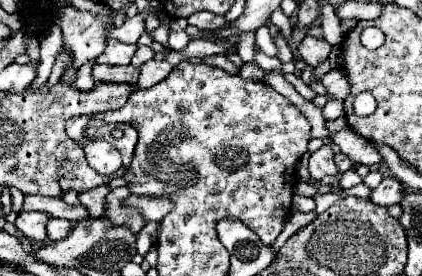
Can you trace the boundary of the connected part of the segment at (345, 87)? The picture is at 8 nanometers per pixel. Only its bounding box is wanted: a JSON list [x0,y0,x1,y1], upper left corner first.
[321,70,349,100]

